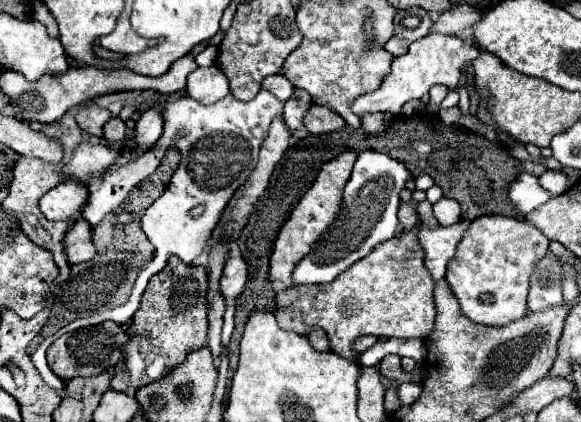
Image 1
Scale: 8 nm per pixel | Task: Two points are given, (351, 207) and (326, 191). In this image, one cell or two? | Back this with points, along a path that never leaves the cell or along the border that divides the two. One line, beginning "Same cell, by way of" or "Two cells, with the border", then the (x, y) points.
Two cells, with the border (296, 266), (310, 251), (313, 251), (315, 244), (339, 217), (344, 187), (350, 180), (358, 154)

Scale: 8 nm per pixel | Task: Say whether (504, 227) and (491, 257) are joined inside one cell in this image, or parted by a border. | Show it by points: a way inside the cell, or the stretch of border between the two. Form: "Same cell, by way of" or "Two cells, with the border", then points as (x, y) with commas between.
Same cell, by way of (495, 256)

